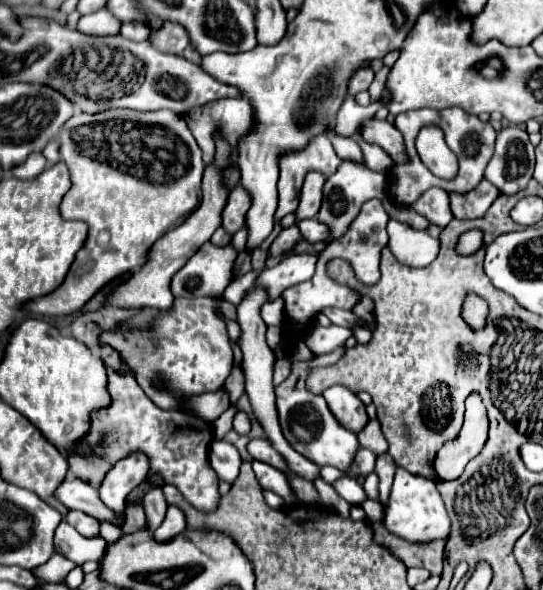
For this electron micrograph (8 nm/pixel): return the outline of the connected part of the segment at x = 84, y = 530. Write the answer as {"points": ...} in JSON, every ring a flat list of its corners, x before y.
{"points":[[69,511,69,513,65,515,65,521,67,521,69,525,73,525,73,527,75,527,81,535,85,535,85,537,95,537,95,535,99,533,99,521,93,519,93,517,89,517,89,515,85,515,85,513]]}

